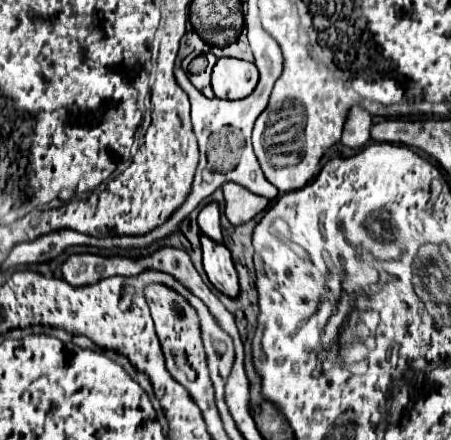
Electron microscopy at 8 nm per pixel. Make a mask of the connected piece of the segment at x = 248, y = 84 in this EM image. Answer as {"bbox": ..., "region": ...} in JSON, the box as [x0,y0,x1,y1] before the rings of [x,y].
{"bbox":[211,57,259,99],"region":[[[219,57],[213,67],[211,87],[217,97],[243,99],[255,89],[257,81],[259,71],[255,63],[235,57]]]}

